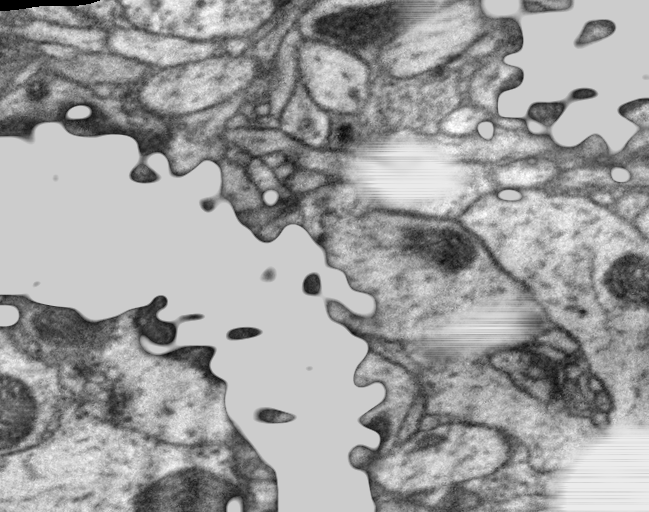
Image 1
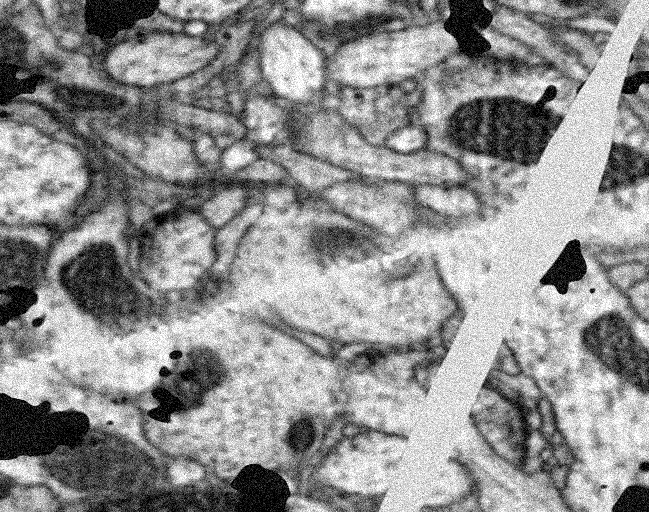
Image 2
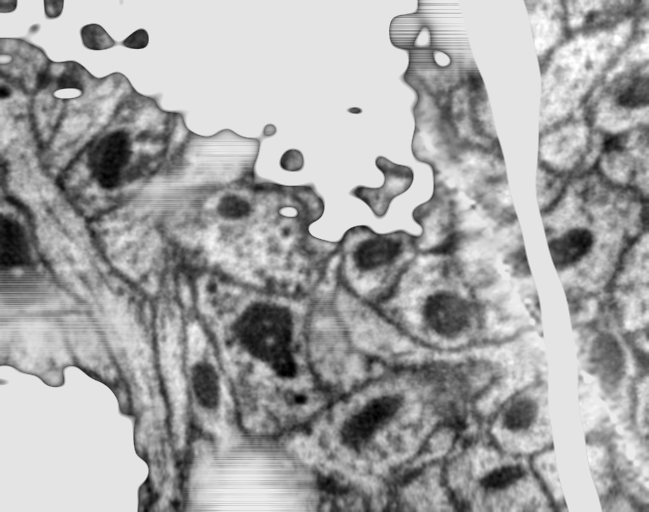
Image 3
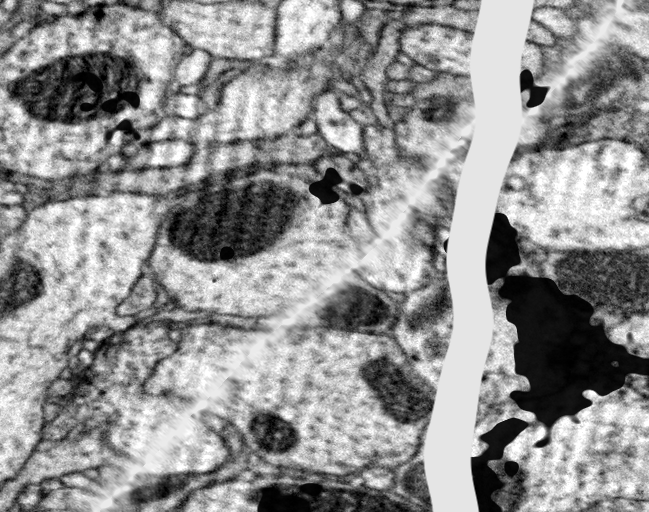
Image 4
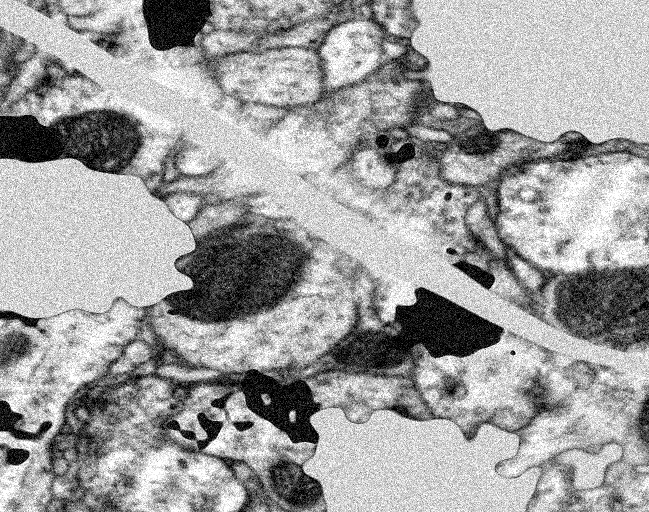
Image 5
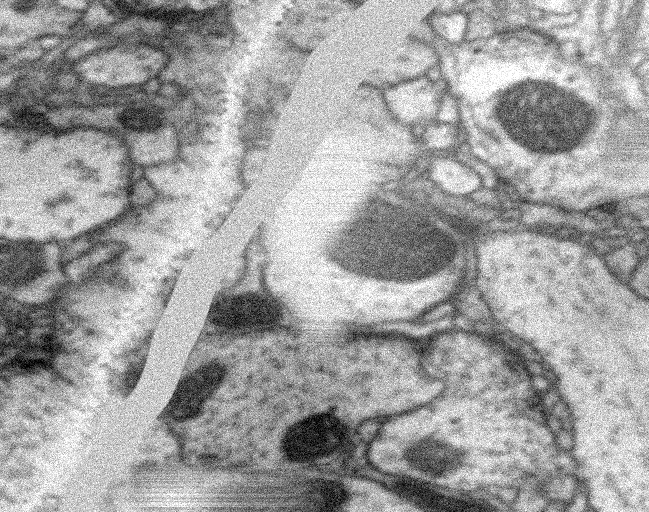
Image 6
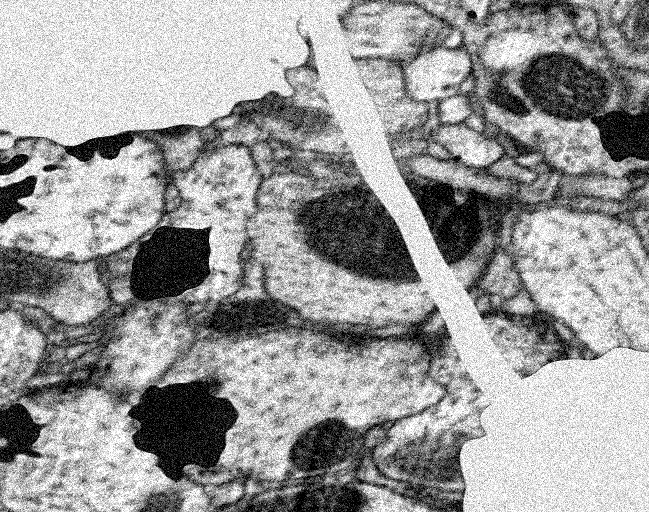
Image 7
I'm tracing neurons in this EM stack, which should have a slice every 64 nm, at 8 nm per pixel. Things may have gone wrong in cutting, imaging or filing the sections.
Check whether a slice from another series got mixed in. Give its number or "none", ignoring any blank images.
3

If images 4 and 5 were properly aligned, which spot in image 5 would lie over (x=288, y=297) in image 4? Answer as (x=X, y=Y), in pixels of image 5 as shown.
(x=285, y=352)

